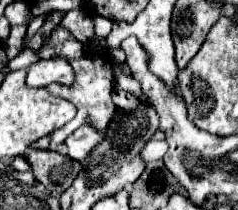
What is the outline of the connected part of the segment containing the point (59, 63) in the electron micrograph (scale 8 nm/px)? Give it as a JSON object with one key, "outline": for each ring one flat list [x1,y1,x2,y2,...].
{"outline":[[52,58,52,60,38,60,28,68,26,86,30,88,44,88,52,82,72,84,74,74,66,58]]}

